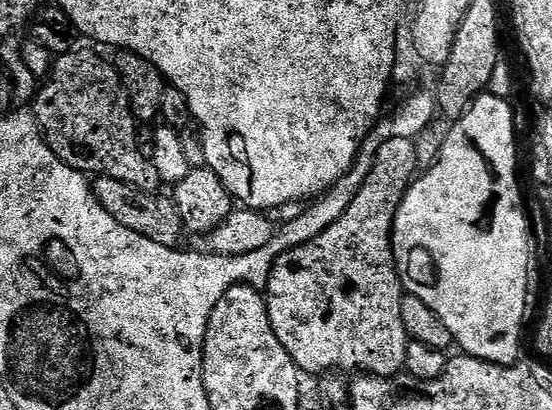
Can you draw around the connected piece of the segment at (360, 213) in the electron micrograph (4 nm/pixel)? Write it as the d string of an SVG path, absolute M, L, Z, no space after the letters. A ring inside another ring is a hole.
M391 138L377 150L373 170L369 174L369 178L365 178L365 186L357 194L357 198L353 198L349 210L345 210L345 214L341 214L341 218L337 218L337 222L333 222L333 226L329 226L329 230L317 234L317 238L313 238L313 242L305 242L301 246L290 248L285 254L281 254L281 258L277 258L265 289L269 322L273 326L273 334L277 334L281 346L285 346L289 358L293 358L293 362L298 366L300 373L331 374L338 370L343 374L352 374L351 372L356 371L355 373L373 376L397 376L404 371L405 350L409 343L405 322L401 322L401 302L405 293L403 284L399 280L399 272L395 268L395 252L391 248L391 231L395 225L395 211L401 206L401 202L416 176L417 154L415 153L414 139Z

